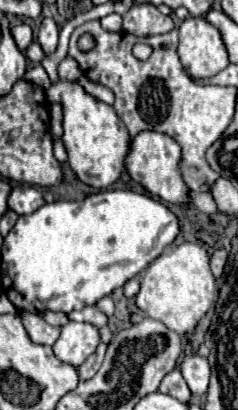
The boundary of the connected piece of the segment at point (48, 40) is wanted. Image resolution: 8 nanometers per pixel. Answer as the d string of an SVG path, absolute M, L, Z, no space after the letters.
M52 18L42 20L36 40L42 46L44 54L52 54L56 50L56 46L58 46L58 26L56 26L56 22Z

